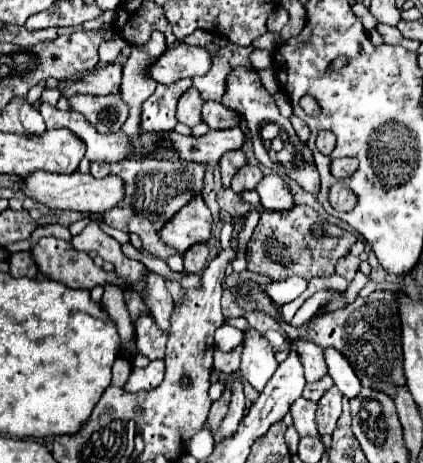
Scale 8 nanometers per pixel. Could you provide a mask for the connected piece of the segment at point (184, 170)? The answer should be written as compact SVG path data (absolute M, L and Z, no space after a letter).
M145 159L145 161L117 161L117 163L91 163L93 177L119 175L125 179L125 201L103 213L103 221L125 233L137 233L143 241L143 249L153 257L167 261L175 251L157 237L157 229L165 225L183 205L187 205L203 189L203 163L193 161L165 161L165 159Z

